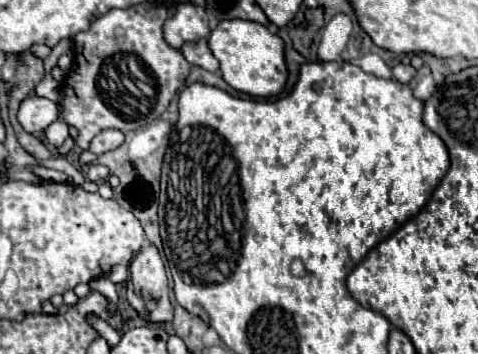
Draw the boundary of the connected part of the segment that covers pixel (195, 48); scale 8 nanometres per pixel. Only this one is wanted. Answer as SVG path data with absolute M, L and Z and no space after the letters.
M201 39L201 41L195 41L195 43L187 43L183 47L183 57L193 63L193 65L199 65L201 69L205 71L219 71L219 61L213 57L209 45L207 45L207 39Z

